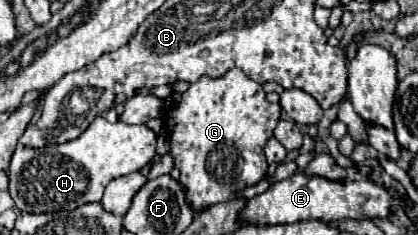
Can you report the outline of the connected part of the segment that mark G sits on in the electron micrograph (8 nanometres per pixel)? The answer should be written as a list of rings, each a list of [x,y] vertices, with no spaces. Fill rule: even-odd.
[[[232,68],[222,78],[202,76],[198,82],[190,84],[190,88],[182,94],[182,102],[168,110],[166,124],[172,144],[170,154],[174,158],[174,166],[180,170],[178,180],[186,188],[186,198],[194,212],[202,212],[220,202],[230,202],[238,190],[254,186],[266,176],[268,164],[264,158],[264,144],[272,136],[278,120],[280,104],[268,102],[262,86],[242,74],[240,68]]]

